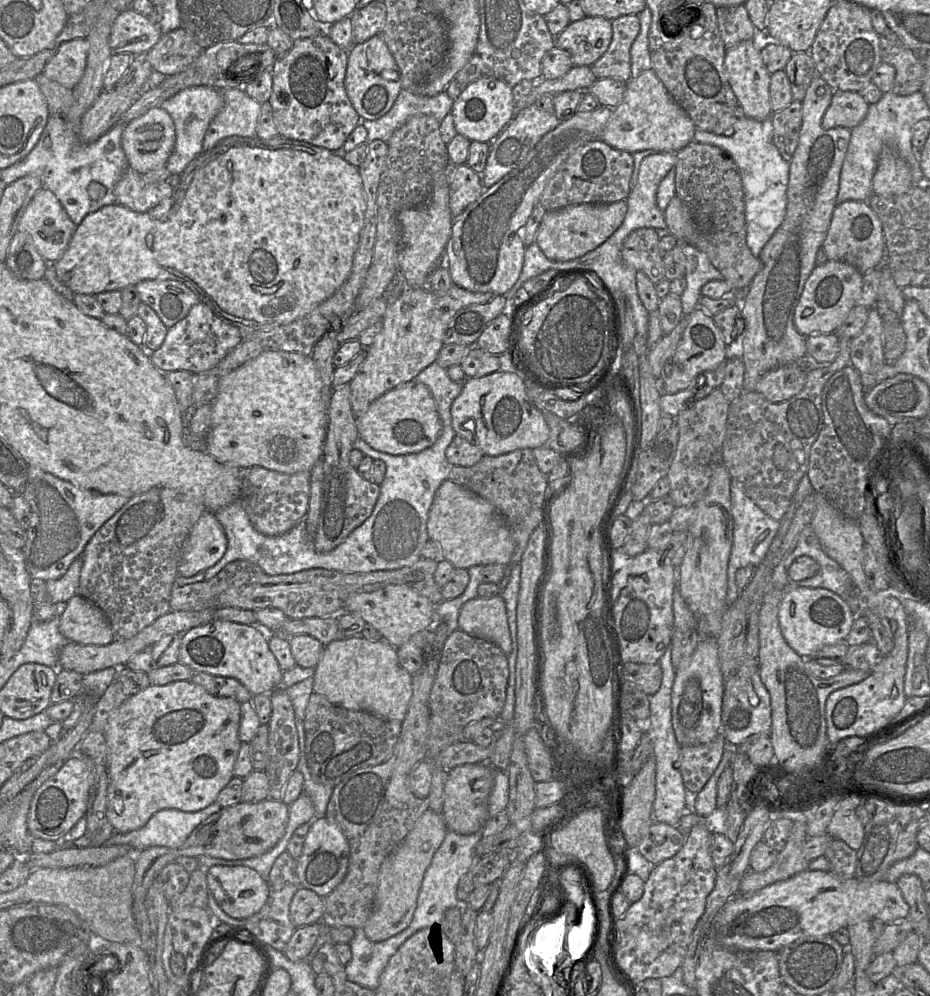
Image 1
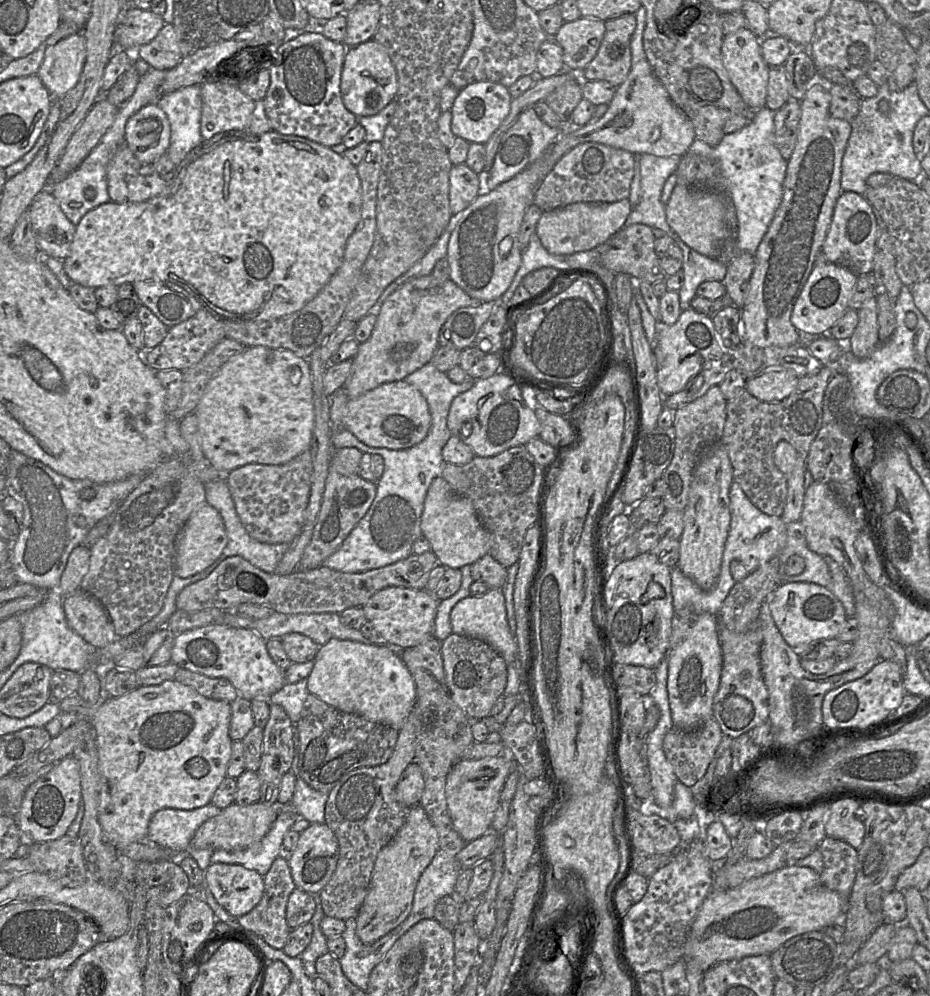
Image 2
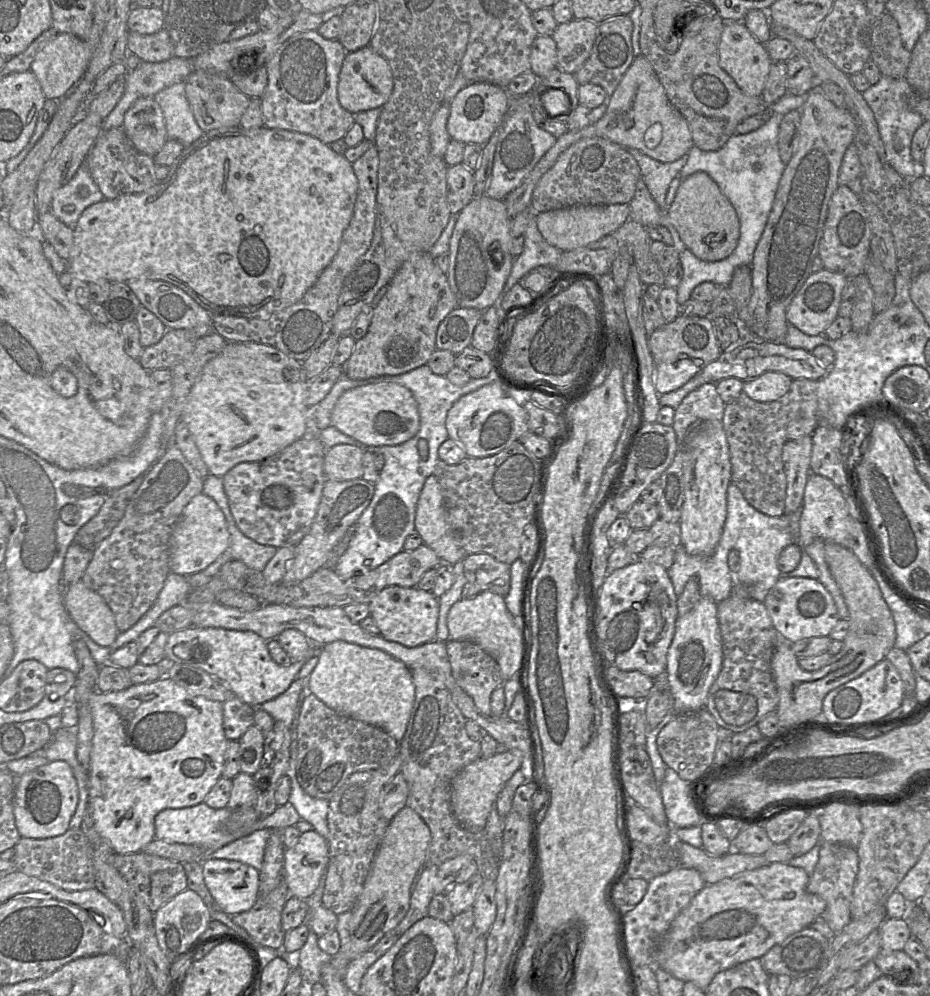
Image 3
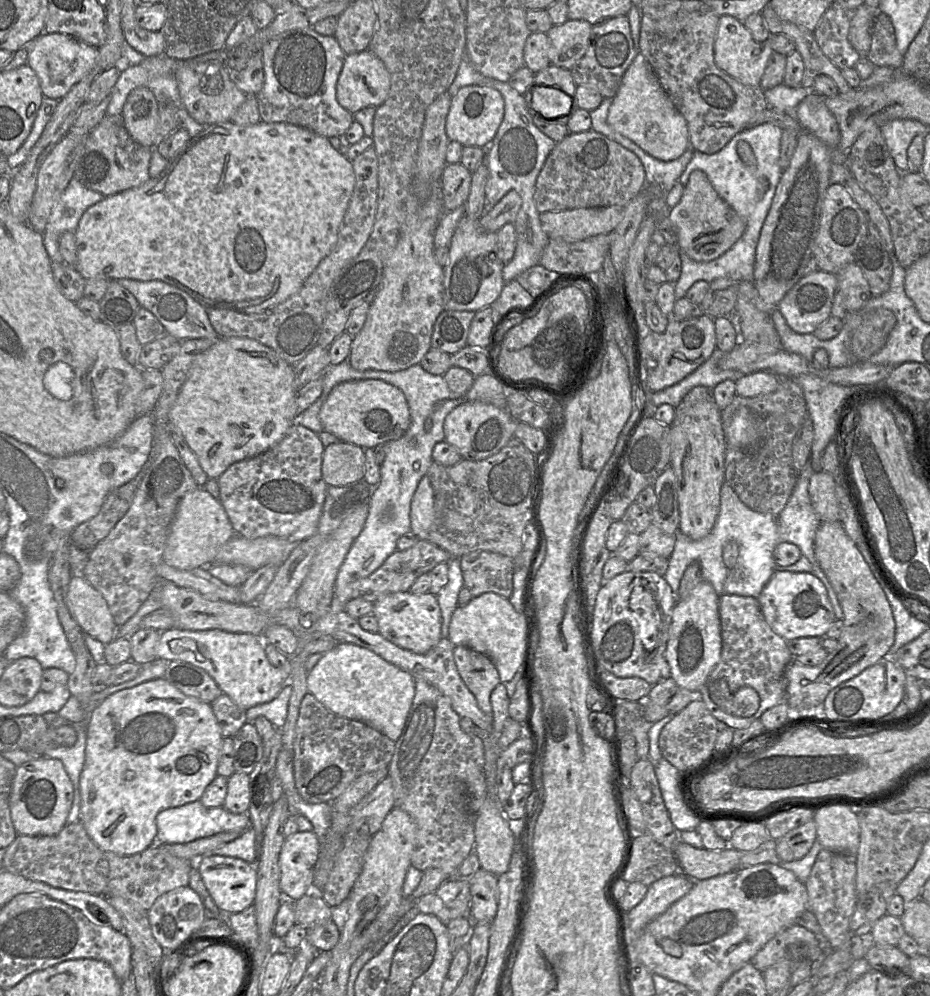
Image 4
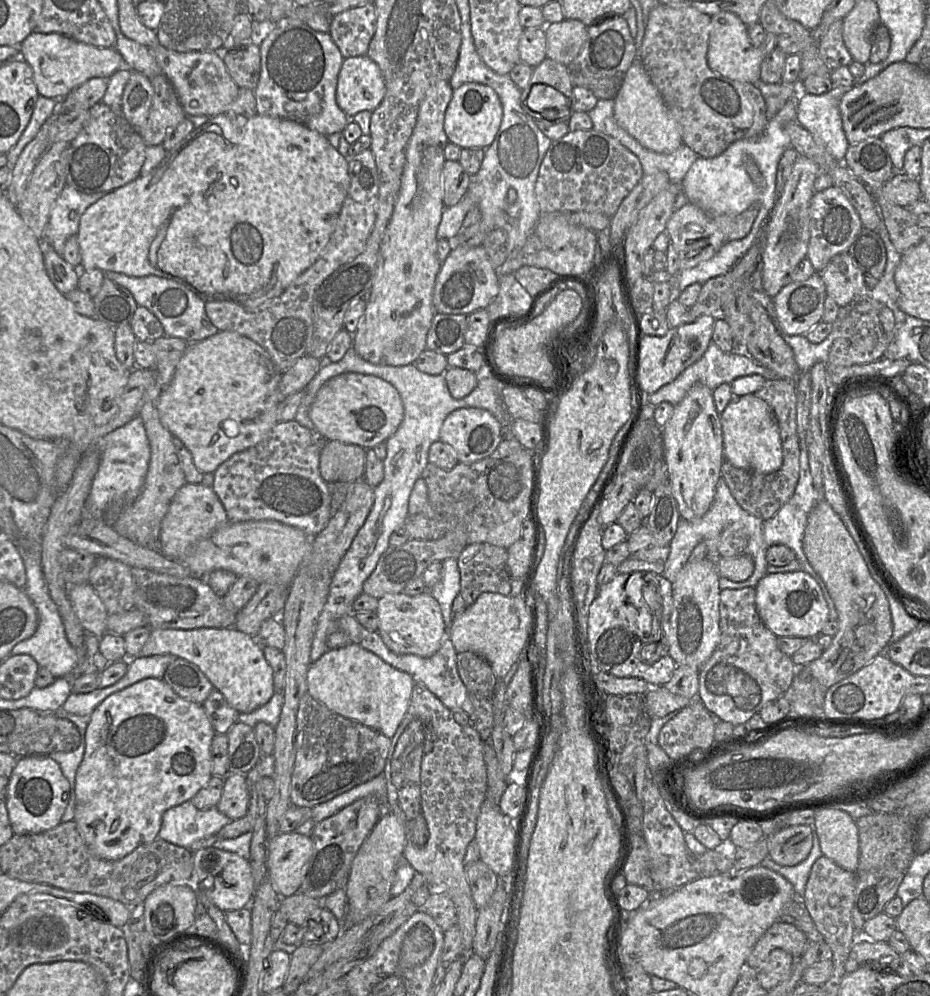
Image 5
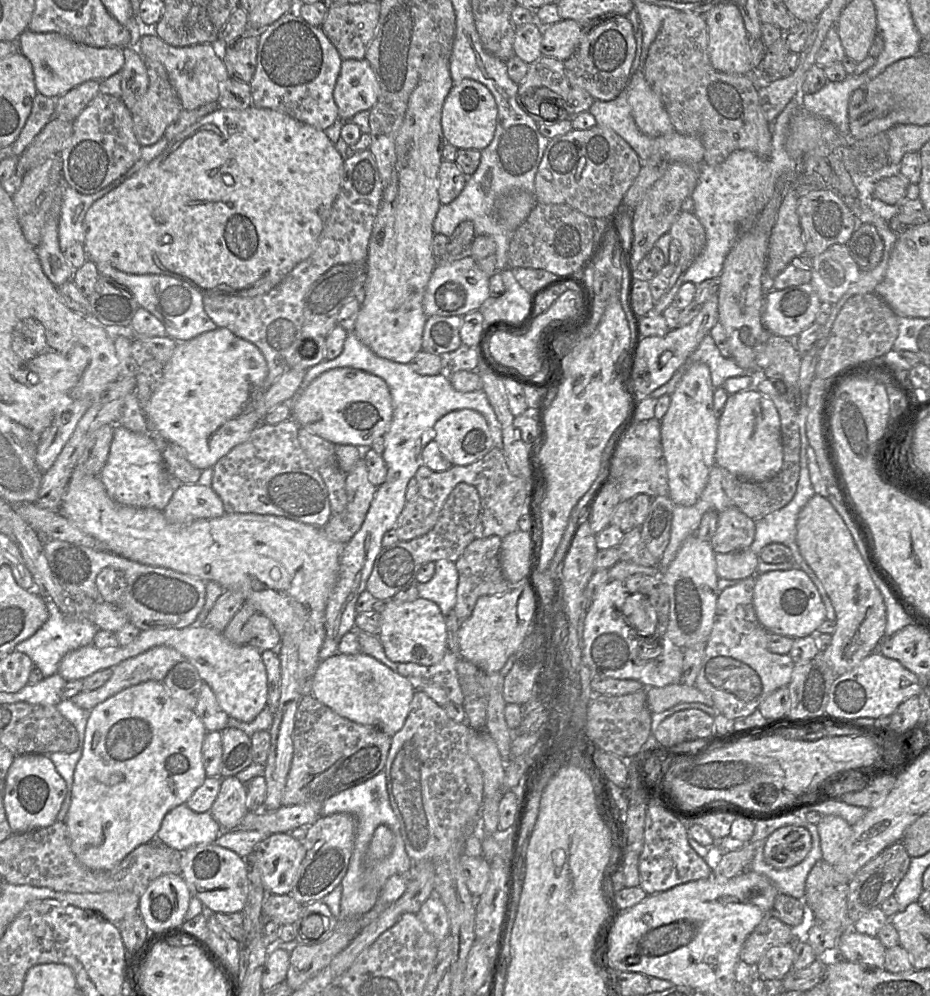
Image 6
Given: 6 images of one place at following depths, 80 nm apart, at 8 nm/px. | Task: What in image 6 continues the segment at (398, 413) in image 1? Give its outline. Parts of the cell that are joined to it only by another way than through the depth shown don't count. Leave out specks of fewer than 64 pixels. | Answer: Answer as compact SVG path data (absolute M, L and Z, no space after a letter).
M339 367L339 368L334 368L330 369L328 371L325 371L321 375L319 375L317 378L315 378L308 386L307 388L298 396L297 399L292 399L291 400L291 418L293 419L299 426L300 428L304 428L308 432L317 435L323 439L326 439L327 441L333 443L333 444L349 444L356 446L360 449L367 449L370 448L373 441L380 437L383 436L386 431L388 430L391 420L392 420L392 414L393 414L393 407L392 407L392 398L391 394L389 391L389 388L386 384L386 382L375 375L372 375L370 373L364 372L360 369L355 369L351 367Z

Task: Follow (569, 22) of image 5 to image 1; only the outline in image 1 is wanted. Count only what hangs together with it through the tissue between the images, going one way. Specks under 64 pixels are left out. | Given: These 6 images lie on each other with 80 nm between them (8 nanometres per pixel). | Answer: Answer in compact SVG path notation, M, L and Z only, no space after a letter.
M585 16L570 22L555 37L555 45L567 51L574 66L591 66L608 49L612 39L611 20Z

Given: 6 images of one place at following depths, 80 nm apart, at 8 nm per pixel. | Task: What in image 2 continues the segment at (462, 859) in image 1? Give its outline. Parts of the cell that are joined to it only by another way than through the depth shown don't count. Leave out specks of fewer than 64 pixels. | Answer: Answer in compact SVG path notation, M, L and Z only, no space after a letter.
M438 849L417 881L409 915L395 930L407 932L419 921L433 919L437 901L453 893L462 869L456 856Z

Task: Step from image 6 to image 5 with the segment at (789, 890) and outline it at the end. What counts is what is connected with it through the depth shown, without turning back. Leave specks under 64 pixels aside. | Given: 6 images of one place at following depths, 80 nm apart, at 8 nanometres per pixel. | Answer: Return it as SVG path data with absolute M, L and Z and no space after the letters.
M814 824L811 826L812 829L812 848L807 856L802 862L795 866L781 866L775 863L770 857L766 857L760 865L773 870L779 875L783 876L786 880L788 880L795 891L796 898L801 898L803 896L805 886L811 871L811 868L814 862L822 856L822 851L820 848L820 842L818 836L816 834Z

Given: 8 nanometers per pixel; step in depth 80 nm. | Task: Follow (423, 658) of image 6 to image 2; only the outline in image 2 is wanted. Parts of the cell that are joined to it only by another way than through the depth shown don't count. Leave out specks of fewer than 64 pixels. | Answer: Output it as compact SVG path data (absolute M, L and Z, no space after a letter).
M390 586L375 593L362 609L385 643L406 649L433 634L438 602L432 593L424 589Z

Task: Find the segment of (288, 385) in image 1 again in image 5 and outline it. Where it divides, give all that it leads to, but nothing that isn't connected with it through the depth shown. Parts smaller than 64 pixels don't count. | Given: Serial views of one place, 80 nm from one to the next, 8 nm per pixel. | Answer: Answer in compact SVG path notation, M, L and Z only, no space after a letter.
M218 331L204 340L188 343L173 380L160 393L160 420L173 437L184 443L198 470L214 473L233 454L262 441L279 422L277 408L284 398L279 388L282 373L270 354L250 338L233 331Z

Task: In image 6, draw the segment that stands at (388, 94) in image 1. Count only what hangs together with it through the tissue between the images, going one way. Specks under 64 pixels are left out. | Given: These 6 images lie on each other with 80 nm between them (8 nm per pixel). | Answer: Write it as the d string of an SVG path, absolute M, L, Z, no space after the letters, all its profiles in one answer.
M343 60L333 92L339 120L350 121L359 112L370 111L378 101L379 84L370 63Z

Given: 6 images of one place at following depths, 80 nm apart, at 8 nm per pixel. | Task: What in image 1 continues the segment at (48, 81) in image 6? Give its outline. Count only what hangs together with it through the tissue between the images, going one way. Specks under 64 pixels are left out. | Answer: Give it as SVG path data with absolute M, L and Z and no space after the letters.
M78 38L62 43L51 57L42 73L62 86L73 89L81 80L89 50L86 38Z

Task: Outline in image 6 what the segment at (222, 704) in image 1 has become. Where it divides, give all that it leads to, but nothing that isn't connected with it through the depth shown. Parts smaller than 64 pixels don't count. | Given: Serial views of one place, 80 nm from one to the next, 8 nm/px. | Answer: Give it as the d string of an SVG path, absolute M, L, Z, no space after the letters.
M148 680L130 686L97 704L89 713L85 729L85 741L81 757L74 771L71 804L64 822L70 835L70 845L78 860L92 870L109 870L119 864L139 845L156 838L156 834L167 812L185 803L207 777L202 759L202 743L208 731L194 710L178 704L169 695L163 682Z

